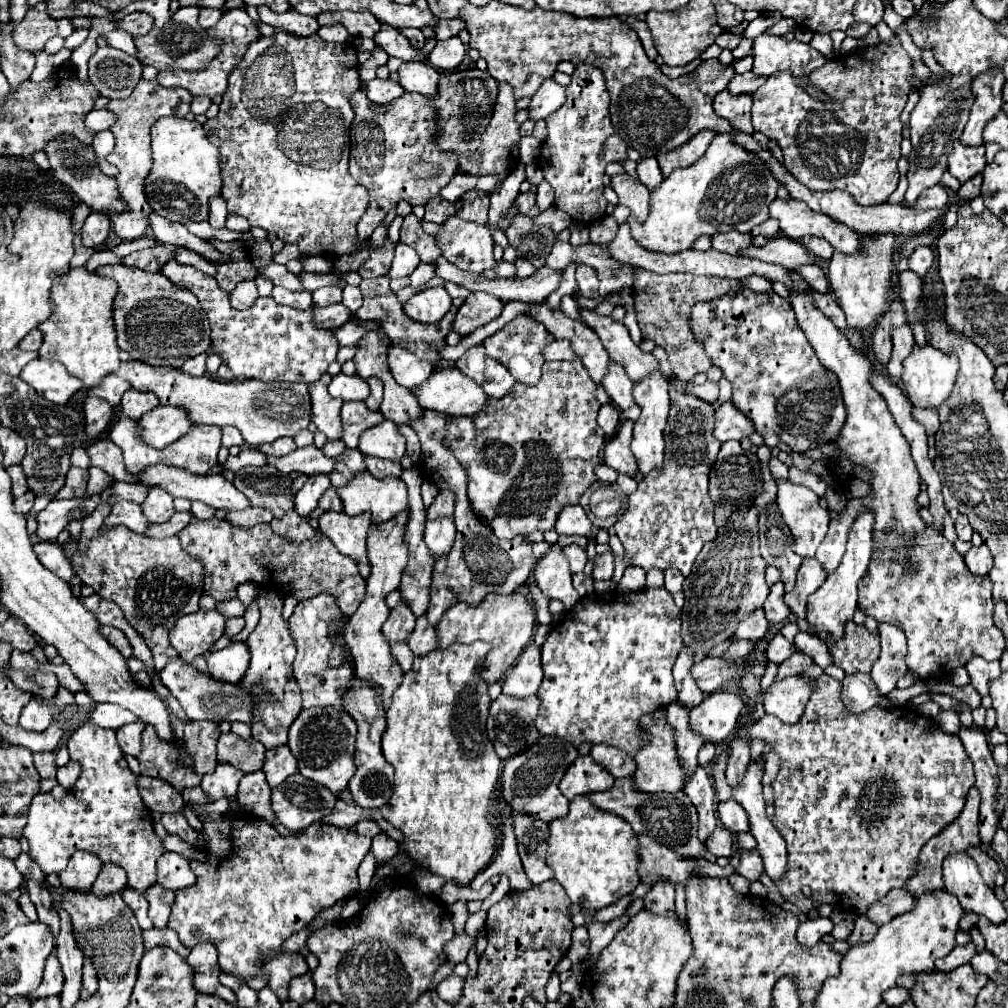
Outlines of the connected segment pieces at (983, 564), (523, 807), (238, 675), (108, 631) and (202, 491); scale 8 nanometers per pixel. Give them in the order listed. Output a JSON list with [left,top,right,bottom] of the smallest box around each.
[[965,543,993,575],[501,737,577,823],[207,643,249,683],[101,627,131,659],[137,465,249,511]]

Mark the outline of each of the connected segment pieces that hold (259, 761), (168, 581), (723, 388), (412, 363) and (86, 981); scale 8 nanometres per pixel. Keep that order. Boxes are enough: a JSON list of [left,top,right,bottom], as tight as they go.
[[217,731,265,773],[69,527,203,671],[711,377,732,409],[387,345,433,389],[81,961,97,999]]

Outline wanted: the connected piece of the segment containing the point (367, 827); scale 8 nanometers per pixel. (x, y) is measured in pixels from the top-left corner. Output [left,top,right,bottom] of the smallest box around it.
[353,821,381,837]

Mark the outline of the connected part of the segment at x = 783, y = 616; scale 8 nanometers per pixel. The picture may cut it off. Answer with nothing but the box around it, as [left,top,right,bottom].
[763,583,789,623]

